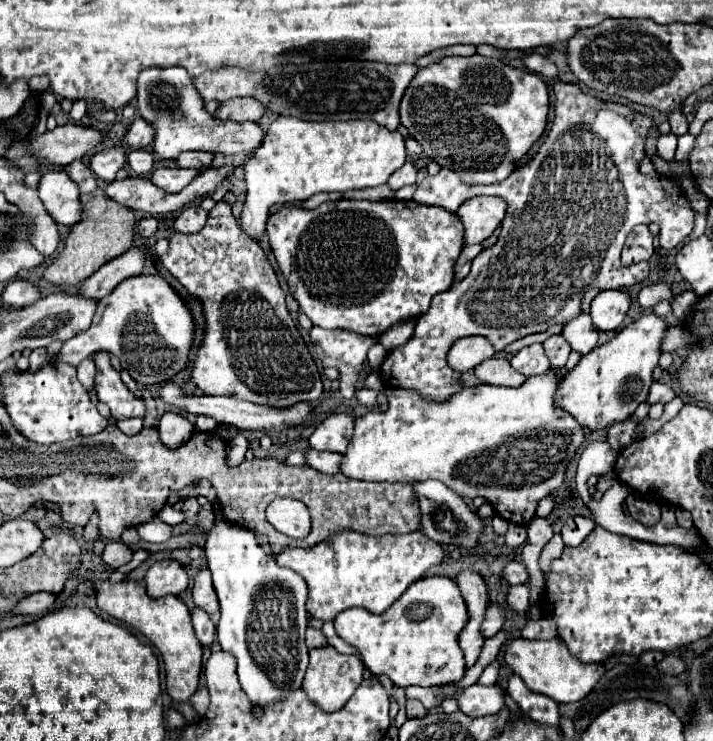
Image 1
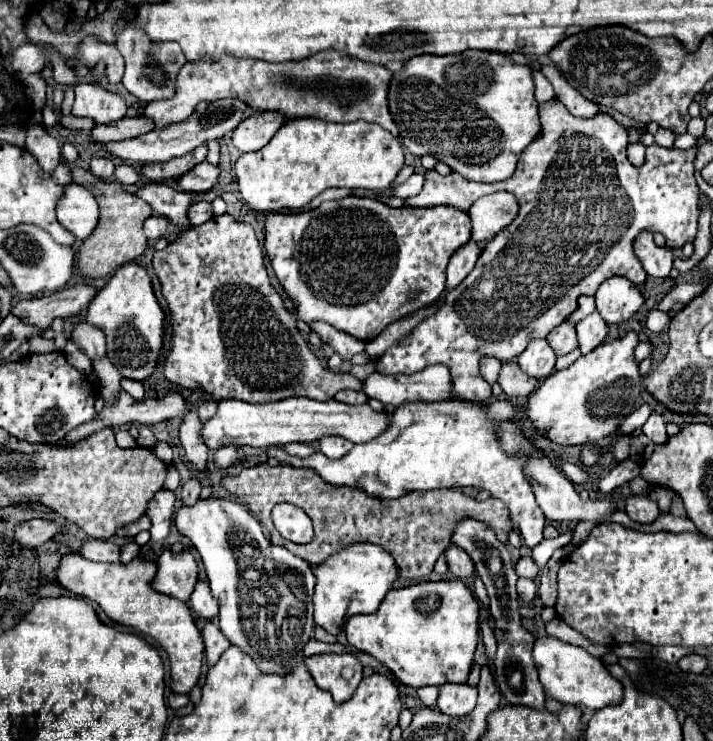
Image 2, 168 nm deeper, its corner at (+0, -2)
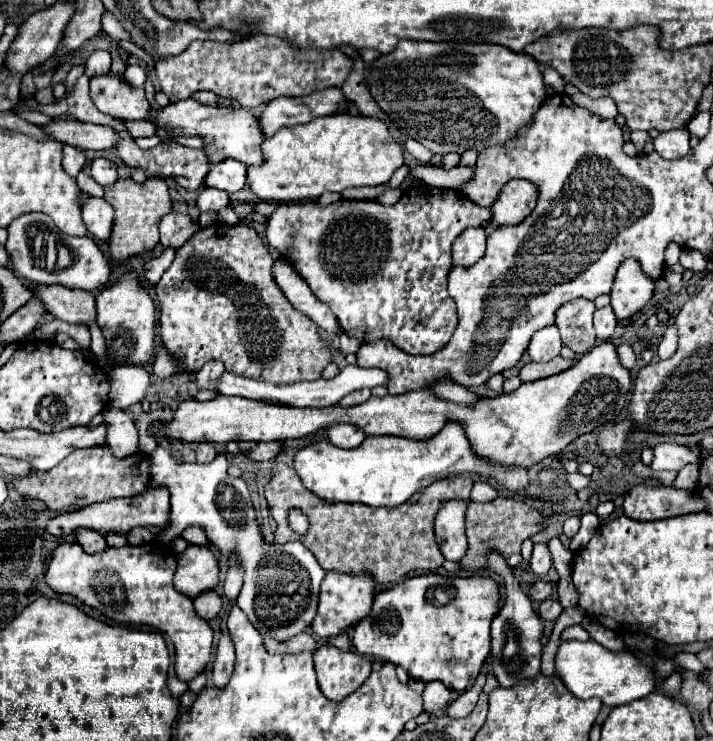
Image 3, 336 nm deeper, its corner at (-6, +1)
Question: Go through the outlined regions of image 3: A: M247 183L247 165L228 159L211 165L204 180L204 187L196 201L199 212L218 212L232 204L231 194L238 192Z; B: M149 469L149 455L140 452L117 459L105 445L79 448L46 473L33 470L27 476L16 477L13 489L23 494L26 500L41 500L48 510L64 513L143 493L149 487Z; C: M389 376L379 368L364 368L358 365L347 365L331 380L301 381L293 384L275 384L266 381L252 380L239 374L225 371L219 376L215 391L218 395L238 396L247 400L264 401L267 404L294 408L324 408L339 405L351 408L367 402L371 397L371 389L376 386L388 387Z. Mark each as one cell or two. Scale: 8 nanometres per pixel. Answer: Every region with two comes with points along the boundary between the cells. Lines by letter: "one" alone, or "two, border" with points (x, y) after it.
A: two, border (204, 186), (215, 187), (230, 194)
B: one
C: two, border (370, 389), (362, 388), (349, 391), (337, 404)

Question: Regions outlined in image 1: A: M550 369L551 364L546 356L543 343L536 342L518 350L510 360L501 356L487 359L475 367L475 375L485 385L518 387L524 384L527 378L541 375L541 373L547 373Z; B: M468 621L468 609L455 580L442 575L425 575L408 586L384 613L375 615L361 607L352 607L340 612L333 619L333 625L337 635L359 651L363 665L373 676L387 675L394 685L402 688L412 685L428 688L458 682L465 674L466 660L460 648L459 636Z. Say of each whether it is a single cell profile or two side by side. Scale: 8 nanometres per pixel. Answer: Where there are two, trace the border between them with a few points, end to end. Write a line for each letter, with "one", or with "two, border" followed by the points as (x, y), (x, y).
A: two, border (509, 360), (510, 364), (526, 378)
B: one

